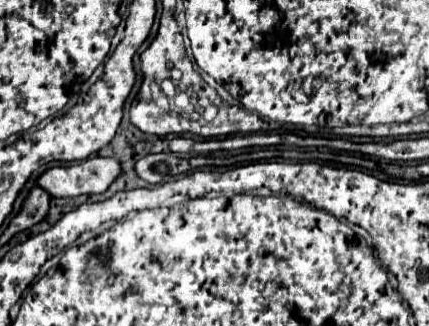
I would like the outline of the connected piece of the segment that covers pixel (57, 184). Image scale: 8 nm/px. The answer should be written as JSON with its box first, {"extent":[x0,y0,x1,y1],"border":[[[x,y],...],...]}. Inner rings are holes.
{"extent":[38,158,120,198],"border":[[[88,158],[72,166],[56,166],[38,178],[38,186],[54,198],[74,198],[80,194],[104,192],[120,174],[120,162],[114,158]]]}

